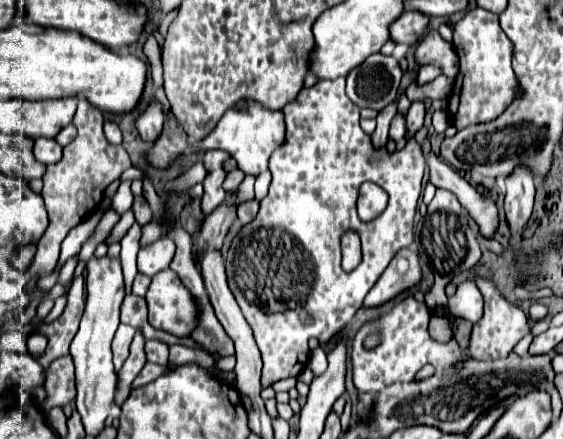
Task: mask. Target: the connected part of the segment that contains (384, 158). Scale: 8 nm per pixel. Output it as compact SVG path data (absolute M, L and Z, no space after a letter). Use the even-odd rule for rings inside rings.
M345 78L333 82L321 80L311 88L303 88L283 112L287 136L285 144L273 152L269 160L269 170L273 174L269 194L261 200L257 218L251 224L245 224L233 238L225 260L229 288L245 320L253 328L261 350L263 388L269 388L277 380L299 376L307 366L309 338L329 344L353 320L355 312L363 306L363 298L389 266L391 258L413 243L413 216L422 193L425 170L423 146L415 138L409 138L405 148L393 154L387 154L385 148L375 150L373 144L369 144L371 136L359 126L359 108L345 94ZM365 180L379 184L389 194L387 208L371 222L363 222L357 216L359 186ZM345 230L359 232L363 244L363 260L351 272L341 268L339 238Z

